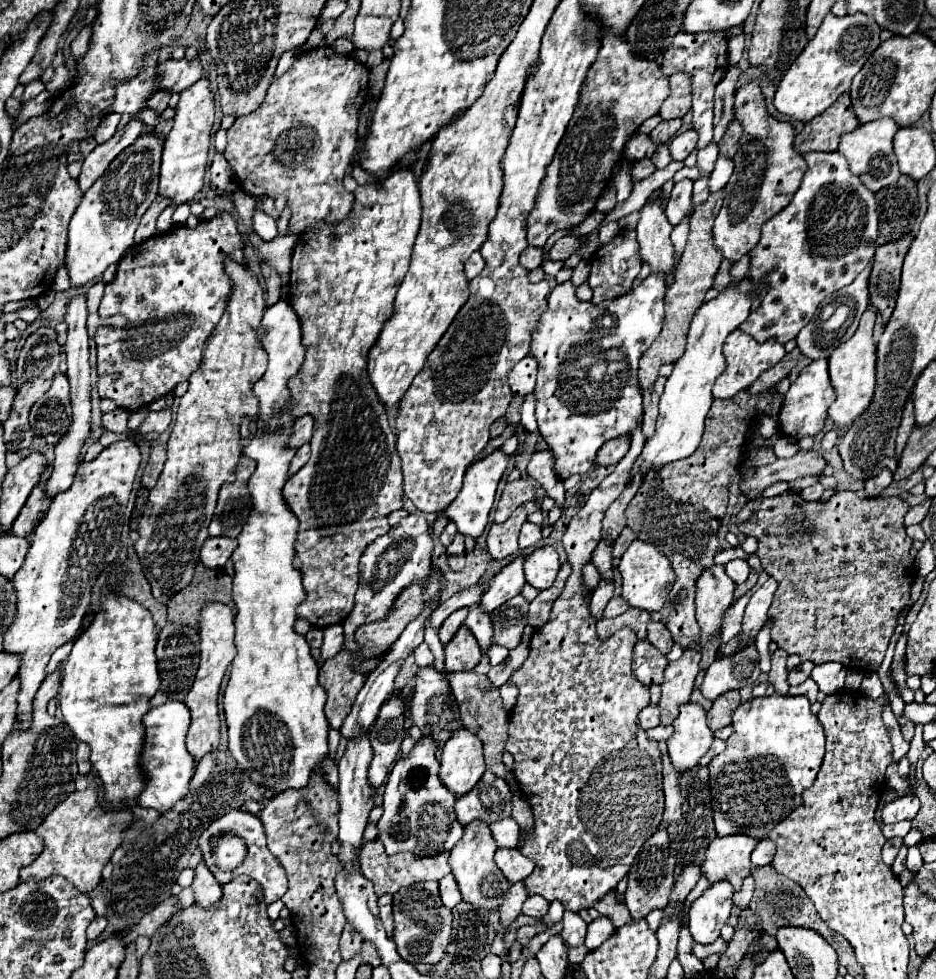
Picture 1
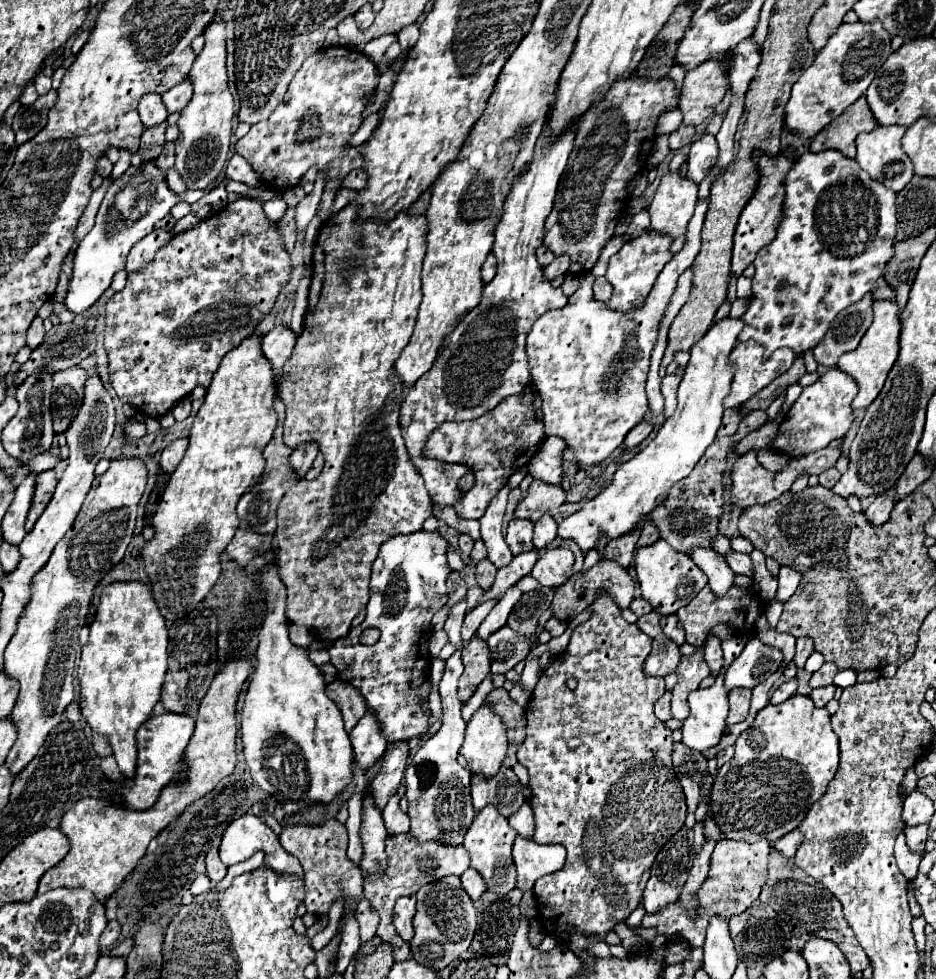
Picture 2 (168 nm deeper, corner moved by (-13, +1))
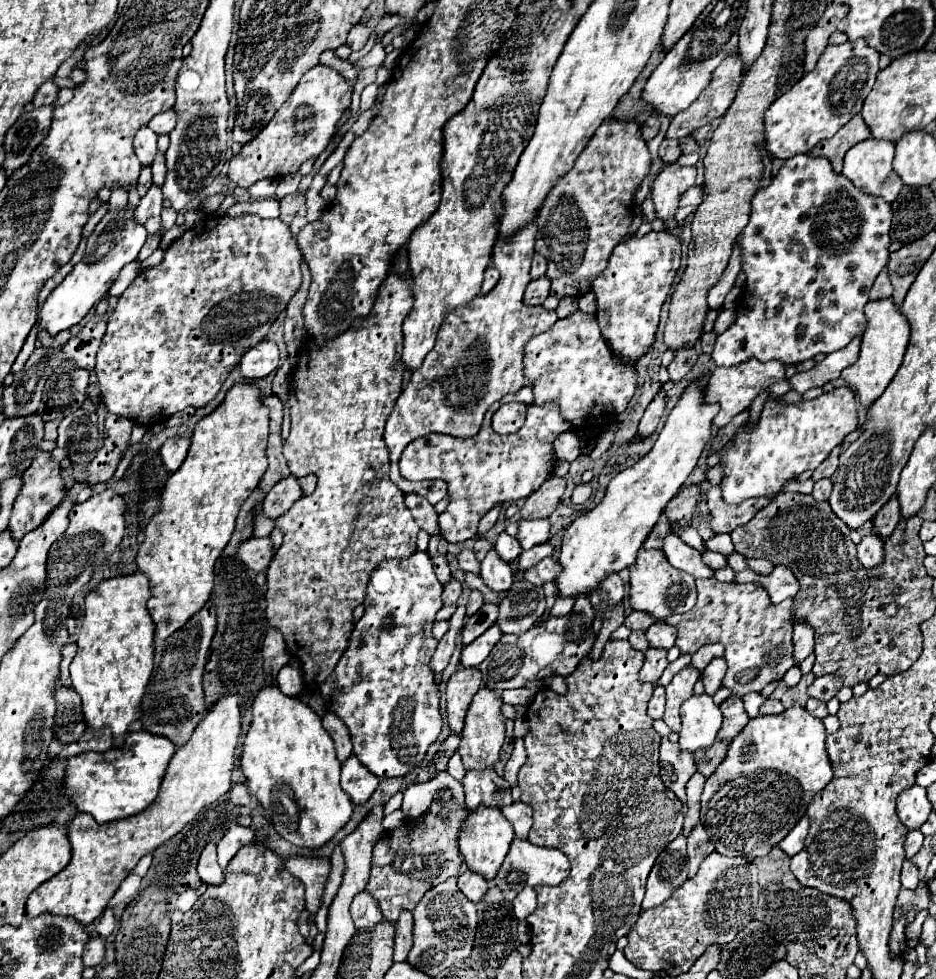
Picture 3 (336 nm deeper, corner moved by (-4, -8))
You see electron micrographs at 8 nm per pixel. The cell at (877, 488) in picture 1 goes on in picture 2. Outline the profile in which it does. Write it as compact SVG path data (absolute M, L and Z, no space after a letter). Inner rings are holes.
M890 488L884 494L876 496L876 500L866 510L866 520L872 526L882 526L882 524L888 522L892 508L894 508L894 488Z

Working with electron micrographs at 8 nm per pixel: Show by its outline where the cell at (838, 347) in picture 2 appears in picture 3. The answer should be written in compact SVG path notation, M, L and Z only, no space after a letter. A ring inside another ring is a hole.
M851 339L851 343L847 347L825 355L825 359L815 363L813 369L803 371L803 373L795 373L789 379L791 389L797 393L805 393L811 387L823 387L827 381L837 379L845 367L849 367L857 361L859 345L861 345L861 339Z

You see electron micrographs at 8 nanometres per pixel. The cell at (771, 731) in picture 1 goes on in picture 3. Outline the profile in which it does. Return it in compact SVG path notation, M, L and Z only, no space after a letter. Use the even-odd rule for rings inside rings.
M799 705L779 715L757 715L743 727L731 741L725 761L705 781L701 795L701 823L717 853L763 857L795 827L811 799L833 777L825 739L821 719L813 719Z

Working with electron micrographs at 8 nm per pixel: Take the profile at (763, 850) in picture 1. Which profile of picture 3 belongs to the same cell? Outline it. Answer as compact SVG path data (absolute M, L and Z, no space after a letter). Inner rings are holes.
M803 817L803 819L791 829L791 833L779 843L779 847L781 847L789 857L797 855L797 853L803 849L803 841L805 841L805 837L807 837L807 827L809 827L809 821L807 821L807 817Z

